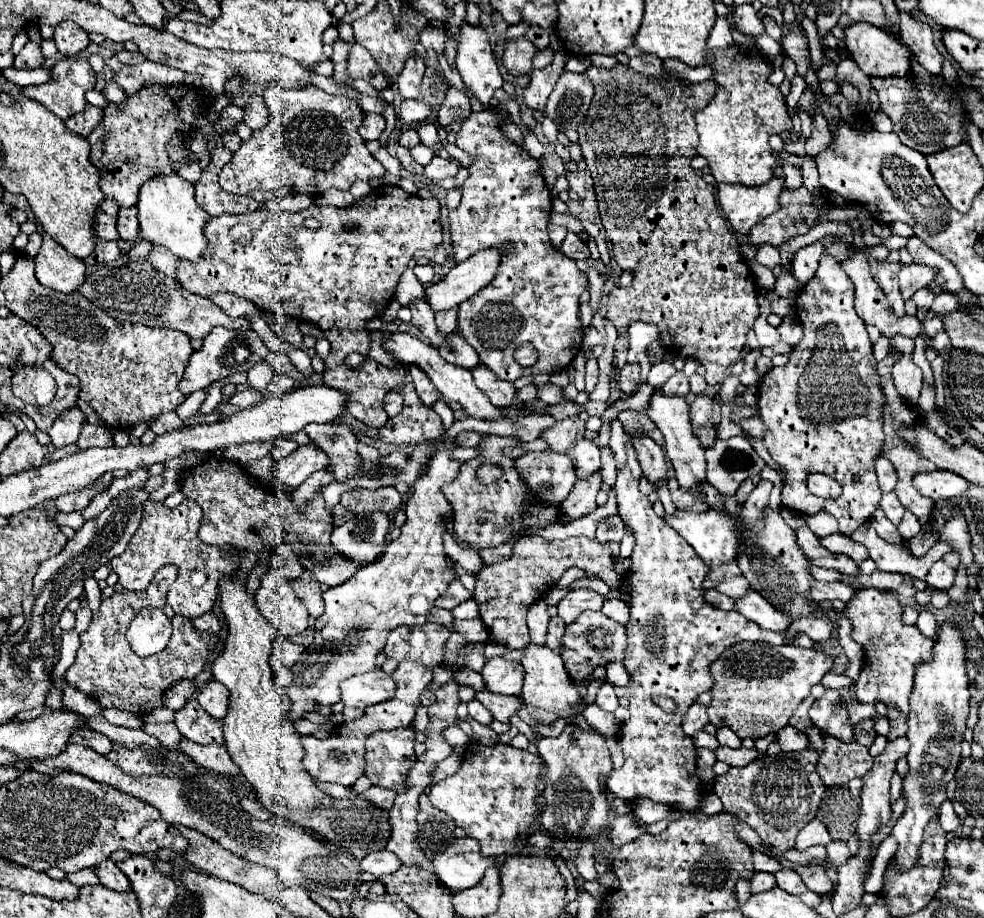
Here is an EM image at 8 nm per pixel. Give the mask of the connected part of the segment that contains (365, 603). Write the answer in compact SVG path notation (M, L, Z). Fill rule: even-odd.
M441 444L425 474L417 478L413 494L405 506L407 522L387 554L361 568L345 584L333 586L323 594L325 614L315 620L315 640L305 650L305 658L291 668L293 682L285 690L293 704L287 712L289 720L299 720L305 714L315 712L319 706L339 702L339 682L375 668L375 658L383 650L387 634L401 624L423 624L437 596L447 590L455 570L449 566L443 552L443 534L447 528L441 518L445 512L451 512L451 504L443 498L441 486L455 480L459 474L461 462L451 458L455 446L457 444Z

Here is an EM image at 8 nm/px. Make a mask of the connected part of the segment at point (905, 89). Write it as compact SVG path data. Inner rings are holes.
M913 55L911 72L907 78L901 78L901 76L871 78L871 86L877 90L881 110L893 122L893 132L899 136L899 140L905 146L909 146L925 156L963 142L961 100L955 96L955 92L947 90L947 86L943 86L939 92L935 92L933 84L935 84L935 76L927 74Z

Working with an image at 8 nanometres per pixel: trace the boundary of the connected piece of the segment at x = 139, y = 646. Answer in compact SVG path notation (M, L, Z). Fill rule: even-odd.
M143 608L137 612L127 630L127 640L137 656L161 652L171 638L171 620L161 608Z

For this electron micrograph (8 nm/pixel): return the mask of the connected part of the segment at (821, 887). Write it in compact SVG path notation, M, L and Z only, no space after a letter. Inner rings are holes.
M799 866L795 870L801 874L801 878L809 890L813 890L821 896L825 896L833 890L833 884L831 884L825 868L821 868L821 866Z

